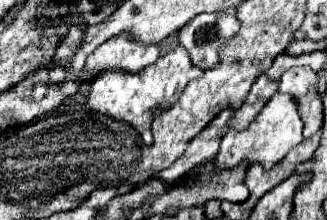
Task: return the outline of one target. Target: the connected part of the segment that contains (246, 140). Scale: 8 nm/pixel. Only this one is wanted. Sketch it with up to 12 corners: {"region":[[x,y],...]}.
{"region":[[276,91],[248,129],[228,129],[218,167],[274,167],[302,141],[298,101]]}

